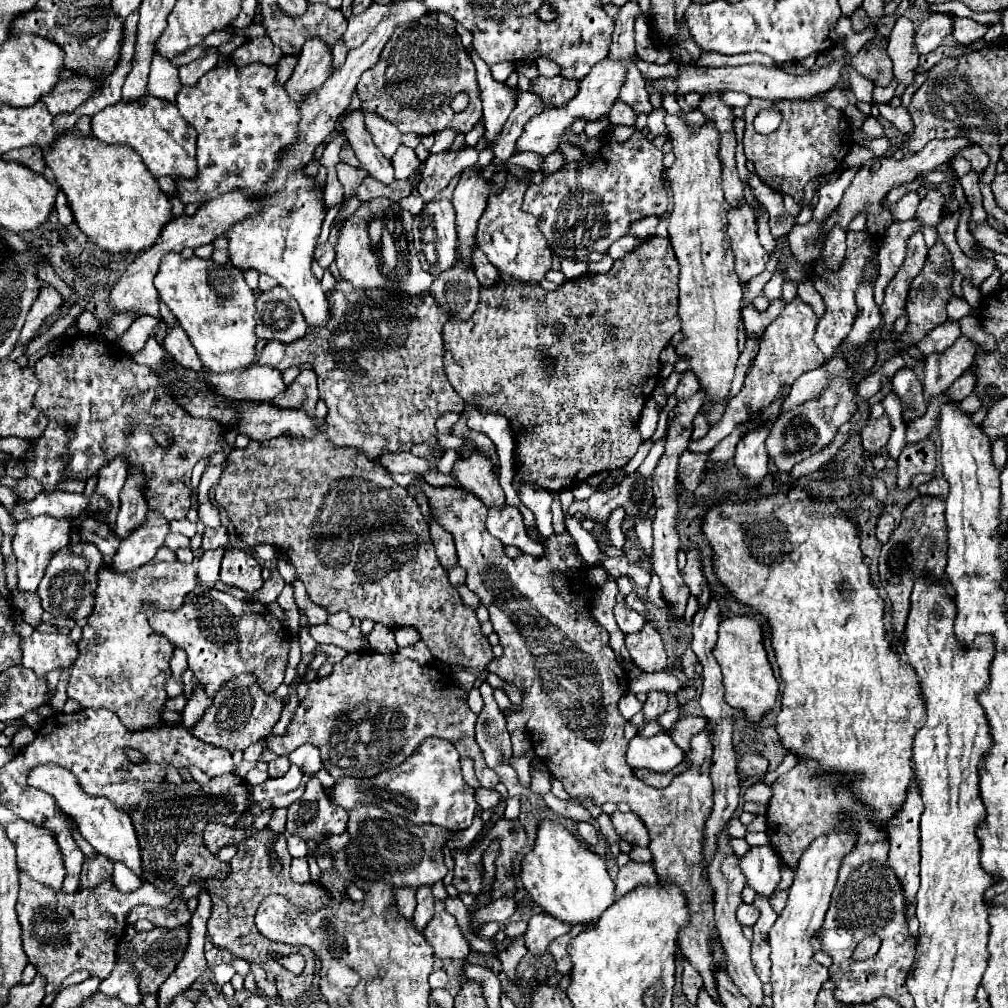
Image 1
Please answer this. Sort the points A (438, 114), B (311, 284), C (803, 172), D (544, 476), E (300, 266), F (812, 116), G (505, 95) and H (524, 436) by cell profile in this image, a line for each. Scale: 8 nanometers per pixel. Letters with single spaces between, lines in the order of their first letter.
A
B E
C F
D H
G

